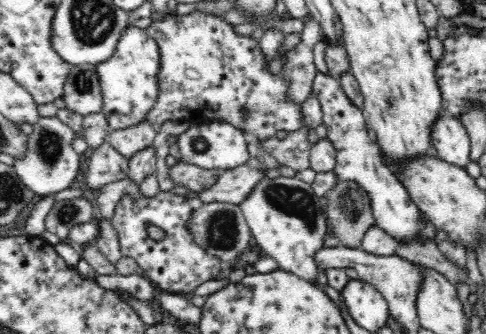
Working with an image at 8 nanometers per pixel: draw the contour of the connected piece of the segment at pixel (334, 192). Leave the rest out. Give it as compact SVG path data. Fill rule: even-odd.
M343 179L338 180L325 197L326 217L333 236L341 240L340 246L360 248L365 231L376 224L367 191L359 183Z

